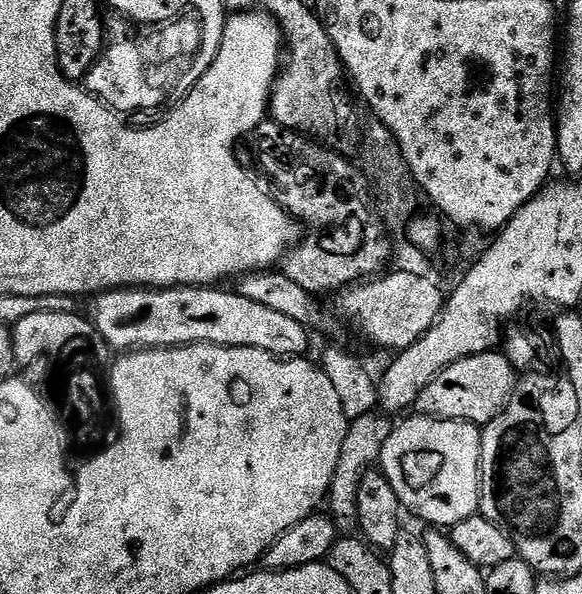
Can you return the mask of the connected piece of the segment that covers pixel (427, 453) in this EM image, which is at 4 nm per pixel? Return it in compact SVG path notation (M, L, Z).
M426 416L404 417L403 423L396 425L392 434L385 440L380 452L378 465L381 473L399 497L399 505L404 511L416 514L423 522L431 522L432 527L447 528L476 513L479 505L479 440L480 427L472 422L454 422L448 418Z

